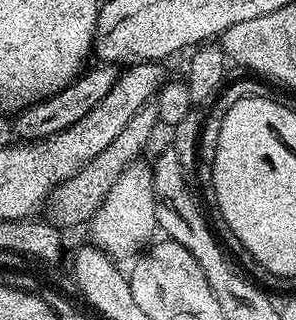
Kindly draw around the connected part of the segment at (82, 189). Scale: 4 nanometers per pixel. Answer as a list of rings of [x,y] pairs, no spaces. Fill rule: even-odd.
[[[155,104],[141,107],[133,116],[133,120],[129,120],[125,128],[121,128],[117,140],[113,140],[113,144],[109,144],[105,152],[97,155],[88,166],[82,166],[72,178],[65,180],[63,185],[51,195],[49,199],[50,221],[60,228],[75,226],[78,222],[90,223],[91,216],[97,212],[97,208],[105,200],[109,188],[113,188],[121,172],[125,172],[128,166],[140,161],[139,153],[146,148],[151,133],[154,132],[155,126],[159,125],[158,107]]]

